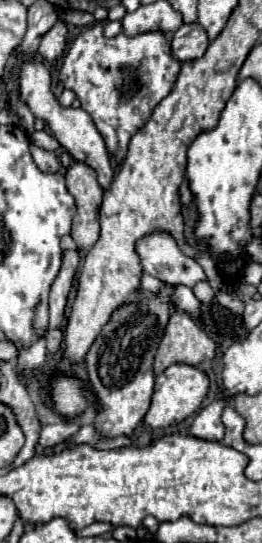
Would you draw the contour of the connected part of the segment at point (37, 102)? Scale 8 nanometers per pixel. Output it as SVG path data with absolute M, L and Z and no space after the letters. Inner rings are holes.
M20 56L18 80L20 80L20 94L26 100L26 104L30 106L32 114L36 118L44 120L50 126L52 136L60 142L62 148L66 148L72 154L72 158L76 158L78 162L84 162L90 168L94 168L96 174L98 174L100 186L108 188L110 182L112 182L114 170L110 166L110 156L108 156L108 150L104 146L104 140L102 140L100 132L94 128L94 122L90 120L90 114L82 108L60 106L60 102L56 100L56 96L52 94L52 88L50 88L50 70L42 62L38 62L30 56Z

